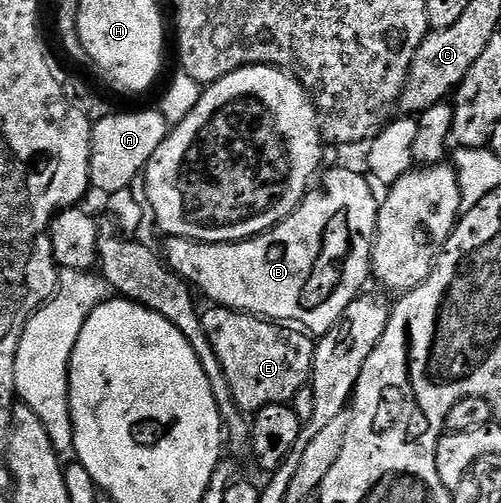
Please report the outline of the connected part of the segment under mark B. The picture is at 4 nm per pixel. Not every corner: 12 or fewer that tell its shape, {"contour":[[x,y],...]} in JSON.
{"contour":[[326,171],[272,230],[172,237],[213,304],[316,337],[370,279],[370,179]]}

